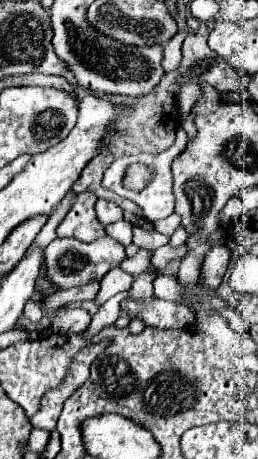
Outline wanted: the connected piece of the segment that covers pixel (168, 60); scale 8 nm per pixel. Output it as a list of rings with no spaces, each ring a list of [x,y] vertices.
[[[187,29],[177,31],[175,37],[169,39],[167,45],[163,47],[163,49],[165,49],[165,57],[163,57],[163,67],[165,67],[165,71],[177,69],[177,63],[181,61],[181,43],[183,43],[185,37],[187,37]]]

